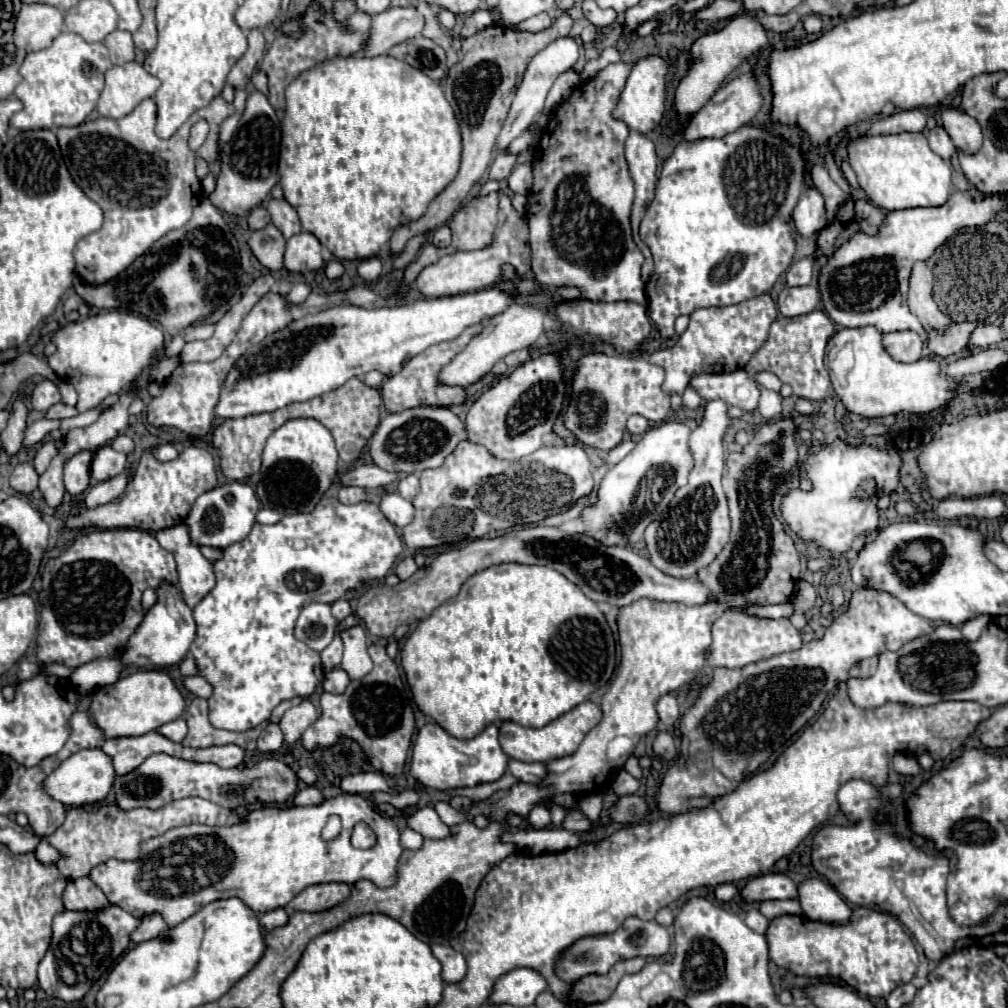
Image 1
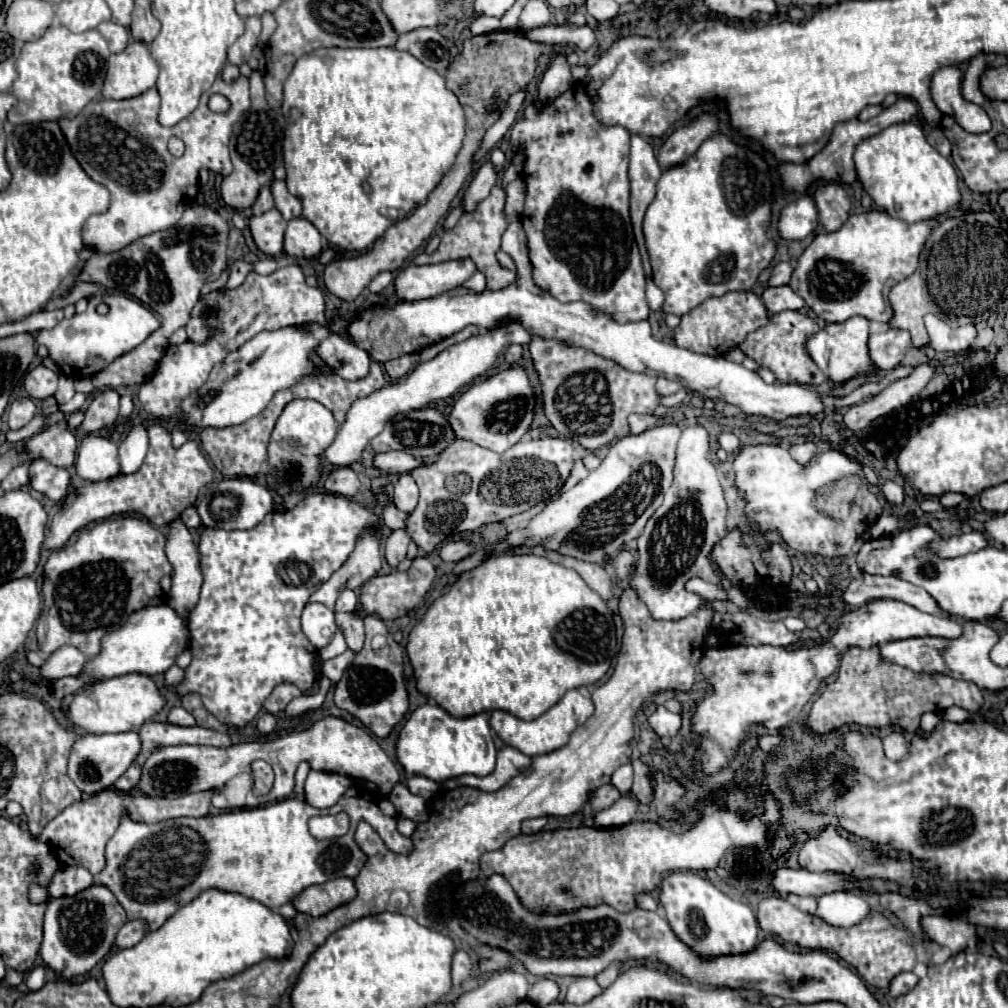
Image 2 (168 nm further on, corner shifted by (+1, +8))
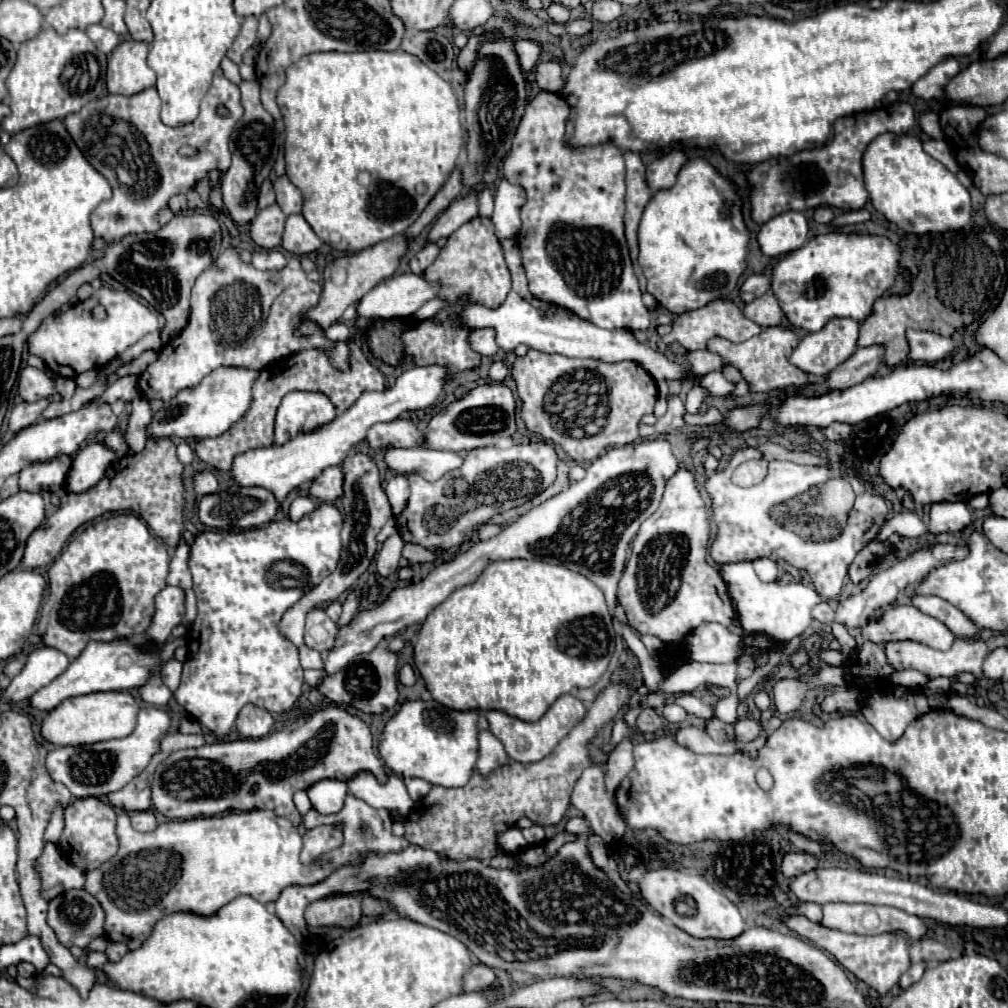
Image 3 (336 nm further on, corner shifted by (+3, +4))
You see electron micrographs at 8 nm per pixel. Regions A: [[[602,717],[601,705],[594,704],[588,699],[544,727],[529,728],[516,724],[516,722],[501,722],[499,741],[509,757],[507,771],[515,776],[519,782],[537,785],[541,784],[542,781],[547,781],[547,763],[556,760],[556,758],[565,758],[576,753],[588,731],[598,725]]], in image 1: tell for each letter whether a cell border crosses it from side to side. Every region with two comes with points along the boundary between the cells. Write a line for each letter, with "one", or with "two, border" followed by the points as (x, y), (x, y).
A: two, border (509, 759), (513, 758), (526, 762), (542, 761), (546, 763)

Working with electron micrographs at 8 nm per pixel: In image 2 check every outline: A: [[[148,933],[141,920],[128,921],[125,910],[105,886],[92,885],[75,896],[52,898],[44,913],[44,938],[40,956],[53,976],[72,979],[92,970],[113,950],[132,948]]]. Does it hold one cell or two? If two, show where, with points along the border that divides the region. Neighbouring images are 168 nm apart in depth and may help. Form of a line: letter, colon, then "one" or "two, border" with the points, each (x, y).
A: two, border (127, 920), (114, 936), (113, 946), (115, 949)

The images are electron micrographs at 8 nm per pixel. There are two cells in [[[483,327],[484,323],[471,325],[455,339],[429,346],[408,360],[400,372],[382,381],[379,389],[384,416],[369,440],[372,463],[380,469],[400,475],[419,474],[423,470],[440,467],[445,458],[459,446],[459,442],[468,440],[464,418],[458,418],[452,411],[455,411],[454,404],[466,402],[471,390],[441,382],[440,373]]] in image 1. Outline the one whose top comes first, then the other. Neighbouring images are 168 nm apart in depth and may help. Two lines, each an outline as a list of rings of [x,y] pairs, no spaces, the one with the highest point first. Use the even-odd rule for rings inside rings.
[[[484,323],[471,325],[465,328],[455,339],[429,346],[424,352],[408,360],[400,372],[385,378],[379,387],[383,399],[384,414],[399,414],[407,409],[428,406],[454,408],[456,407],[454,404],[464,404],[468,398],[468,393],[471,391],[470,388],[445,384],[440,380],[440,373],[457,354],[466,348],[472,338],[475,338],[483,330],[483,327]]]
[[[428,406],[407,409],[399,414],[384,414],[369,440],[371,462],[380,469],[400,475],[419,474],[423,470],[440,467],[445,458],[459,446],[459,442],[468,440],[464,418],[458,418],[452,411],[455,410],[451,407]]]

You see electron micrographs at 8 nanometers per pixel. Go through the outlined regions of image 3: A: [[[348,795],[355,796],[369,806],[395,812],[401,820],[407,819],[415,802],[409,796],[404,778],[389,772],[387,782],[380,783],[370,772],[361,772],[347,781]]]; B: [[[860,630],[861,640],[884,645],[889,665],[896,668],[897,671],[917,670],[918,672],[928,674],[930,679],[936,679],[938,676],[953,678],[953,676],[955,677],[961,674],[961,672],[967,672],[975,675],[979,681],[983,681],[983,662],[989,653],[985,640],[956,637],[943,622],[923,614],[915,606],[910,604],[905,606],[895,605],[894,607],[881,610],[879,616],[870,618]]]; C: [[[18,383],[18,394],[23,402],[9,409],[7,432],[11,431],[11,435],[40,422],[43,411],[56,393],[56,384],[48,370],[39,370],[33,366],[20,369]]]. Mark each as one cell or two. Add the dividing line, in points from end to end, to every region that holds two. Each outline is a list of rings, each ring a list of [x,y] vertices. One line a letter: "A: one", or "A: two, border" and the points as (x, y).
A: one
B: two, border (955, 636), (945, 650), (910, 639), (888, 641), (884, 645)
C: two, border (50, 400), (48, 398), (41, 398), (37, 401), (23, 401)

